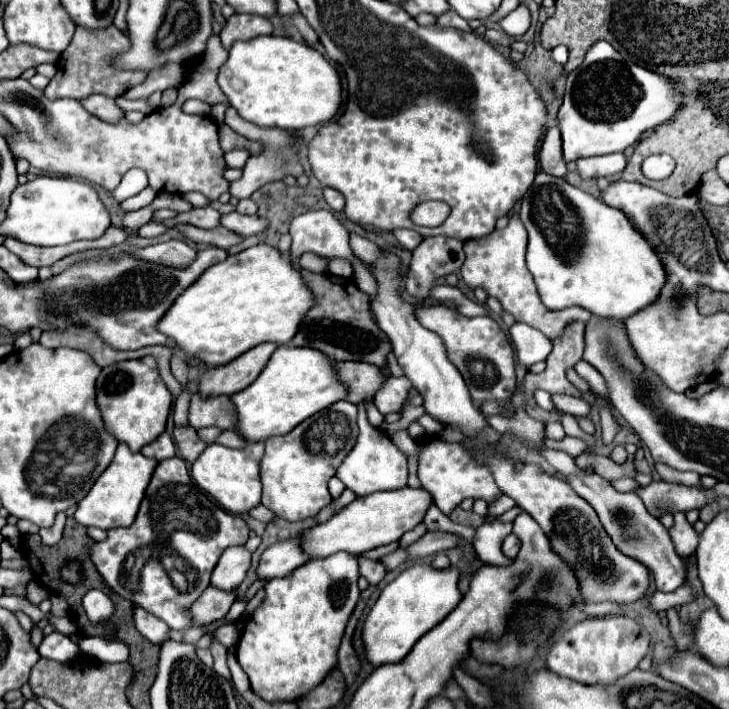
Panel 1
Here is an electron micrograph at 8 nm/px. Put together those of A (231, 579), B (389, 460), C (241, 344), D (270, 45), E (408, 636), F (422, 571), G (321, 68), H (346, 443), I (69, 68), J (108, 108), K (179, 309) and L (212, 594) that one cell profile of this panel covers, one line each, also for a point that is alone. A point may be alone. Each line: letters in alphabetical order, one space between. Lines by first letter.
A
B
C K
D G
E F
H
I
J
L

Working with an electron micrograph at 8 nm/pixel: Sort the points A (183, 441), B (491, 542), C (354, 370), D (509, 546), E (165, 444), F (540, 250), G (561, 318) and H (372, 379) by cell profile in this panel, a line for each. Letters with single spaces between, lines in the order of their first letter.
A
B
C H
D
E
F
G

